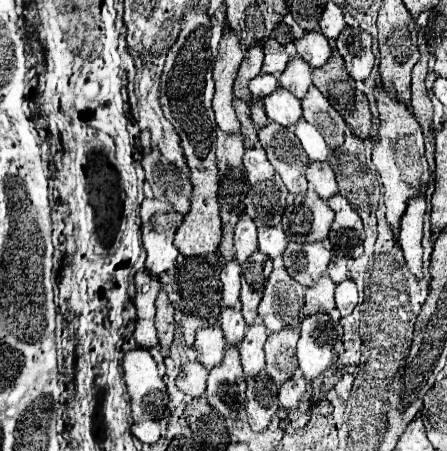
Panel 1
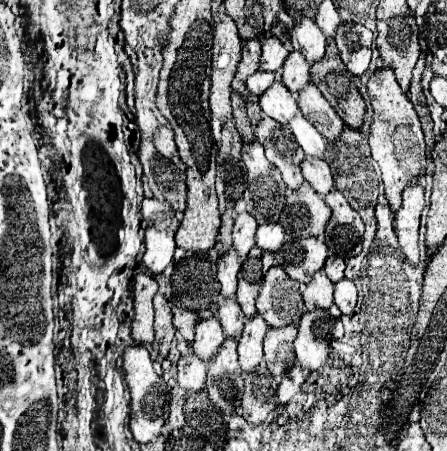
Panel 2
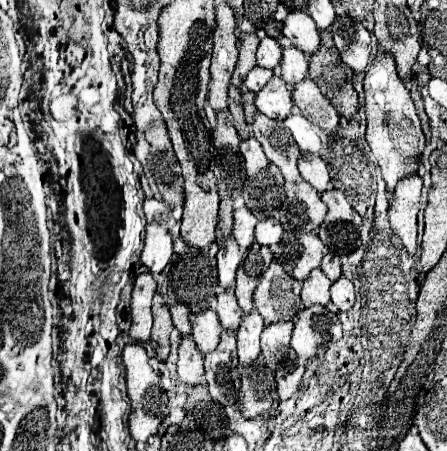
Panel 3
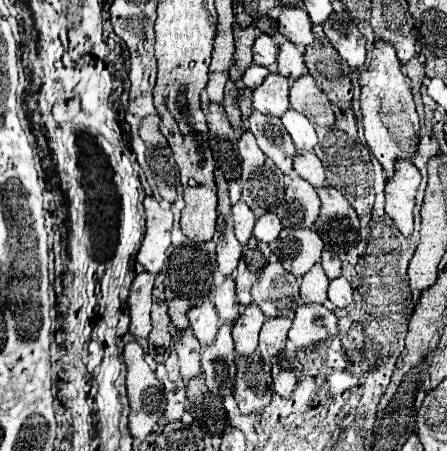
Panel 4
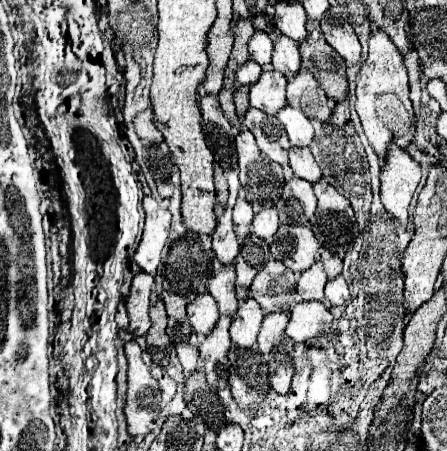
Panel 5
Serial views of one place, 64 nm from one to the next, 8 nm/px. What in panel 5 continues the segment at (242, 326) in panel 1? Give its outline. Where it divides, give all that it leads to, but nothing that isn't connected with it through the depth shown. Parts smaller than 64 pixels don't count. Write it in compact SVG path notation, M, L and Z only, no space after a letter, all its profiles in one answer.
M222 266L222 270L216 276L212 276L212 280L210 280L208 292L214 296L222 316L236 314L238 300L236 300L236 292L234 292L234 280L236 280L234 266Z

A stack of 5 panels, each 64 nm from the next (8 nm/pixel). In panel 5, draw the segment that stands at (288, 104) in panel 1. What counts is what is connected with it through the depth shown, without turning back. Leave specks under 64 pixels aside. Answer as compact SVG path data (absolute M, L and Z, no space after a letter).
M264 70L260 80L250 88L250 104L266 114L278 114L286 106L286 78L276 70Z

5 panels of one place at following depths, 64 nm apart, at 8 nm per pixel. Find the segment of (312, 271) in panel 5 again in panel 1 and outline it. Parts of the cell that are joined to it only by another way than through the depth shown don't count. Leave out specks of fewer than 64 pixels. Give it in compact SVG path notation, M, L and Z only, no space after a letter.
M322 276L322 280L316 282L316 286L306 288L304 296L304 312L306 314L330 314L334 306L334 282L328 276Z

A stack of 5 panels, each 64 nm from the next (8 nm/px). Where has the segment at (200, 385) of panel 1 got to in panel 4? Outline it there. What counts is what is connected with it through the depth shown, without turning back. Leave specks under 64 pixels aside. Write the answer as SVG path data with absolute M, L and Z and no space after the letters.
M172 328L172 340L176 344L176 352L178 352L178 358L180 358L180 376L184 380L192 380L196 376L202 374L202 368L200 368L200 344L198 340L194 338L192 330L186 328L186 330L176 330Z

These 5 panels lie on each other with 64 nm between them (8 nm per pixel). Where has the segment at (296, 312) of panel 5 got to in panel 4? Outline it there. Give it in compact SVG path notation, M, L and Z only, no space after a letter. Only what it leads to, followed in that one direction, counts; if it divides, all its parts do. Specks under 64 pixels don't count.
M322 304L300 306L296 310L294 324L292 324L290 332L288 332L288 340L298 350L306 350L306 348L314 346L318 340L328 338L326 324L330 324L332 318L334 318L334 314L328 308L324 308Z

